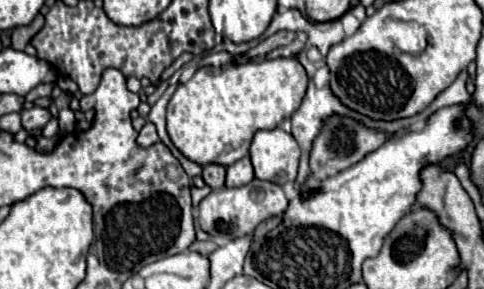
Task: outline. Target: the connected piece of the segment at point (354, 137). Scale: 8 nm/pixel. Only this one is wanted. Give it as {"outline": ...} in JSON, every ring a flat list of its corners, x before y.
{"outline":[[331,116,321,134,315,138,313,148,311,148,311,172,315,176,315,180,325,180,329,176,335,176,337,172,349,168,351,164,357,164,367,152,373,152,375,148,379,148,383,142,387,140,387,136,383,132,377,130,369,130,365,126,361,126,359,122,345,118,345,116]]}

